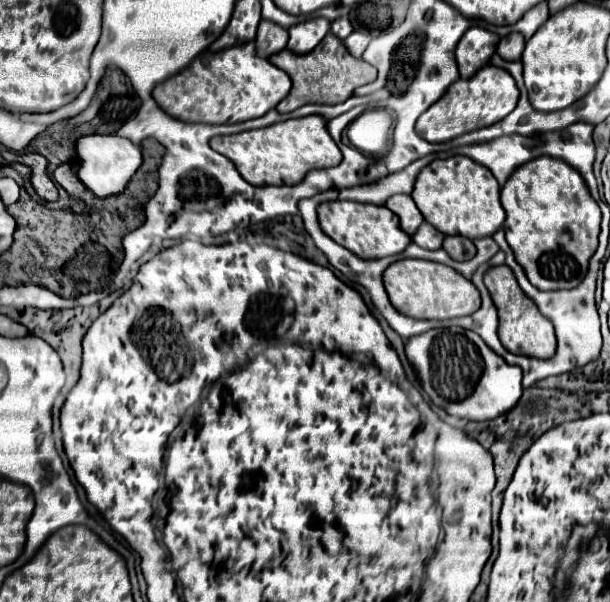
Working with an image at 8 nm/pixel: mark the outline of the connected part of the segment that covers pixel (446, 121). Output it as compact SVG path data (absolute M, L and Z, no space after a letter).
M485 65L471 79L455 81L447 89L447 93L417 119L415 129L429 143L451 141L463 133L477 131L501 121L517 107L517 99L519 99L519 89L511 73L495 65Z

